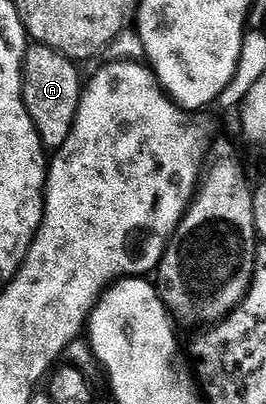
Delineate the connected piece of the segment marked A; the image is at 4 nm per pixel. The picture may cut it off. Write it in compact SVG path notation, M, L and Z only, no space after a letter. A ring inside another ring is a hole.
M36 43L26 44L21 68L21 98L46 150L61 149L63 143L67 143L67 135L71 135L73 130L83 88L83 76L77 69L80 68L74 62L51 47Z

